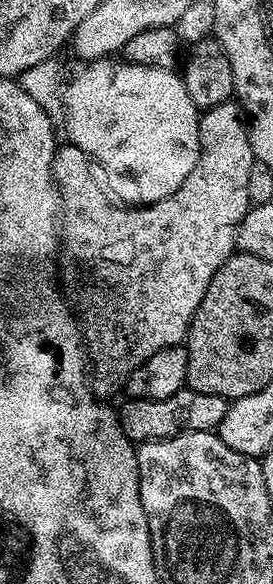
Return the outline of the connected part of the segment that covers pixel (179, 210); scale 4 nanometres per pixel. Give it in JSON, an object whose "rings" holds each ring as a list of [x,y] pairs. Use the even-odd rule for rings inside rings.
{"rings":[[[214,105],[202,114],[199,136],[205,144],[198,163],[176,193],[144,204],[144,209],[122,209],[114,205],[91,170],[92,158],[81,147],[64,143],[55,150],[51,172],[55,174],[62,216],[67,216],[67,245],[79,264],[80,281],[75,289],[79,300],[77,309],[84,318],[95,317],[95,321],[85,321],[85,341],[89,346],[89,373],[96,394],[107,395],[103,393],[113,392],[118,385],[120,388],[145,358],[186,338],[187,326],[213,275],[236,252],[235,233],[252,206],[247,188],[250,169],[256,162],[248,126],[239,122],[244,120],[244,110],[236,105]]]}

